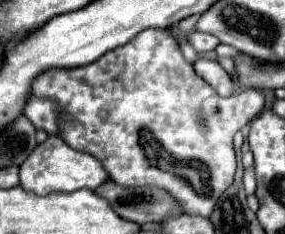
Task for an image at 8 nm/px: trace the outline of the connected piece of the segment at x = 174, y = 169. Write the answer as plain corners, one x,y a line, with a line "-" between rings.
145,29
135,35
129,45
105,53
91,65
47,69
35,77
31,89
39,97
59,101
67,115
67,127
63,127
61,139
73,149
97,157
115,183
123,187
159,187
179,203
183,213
201,217
213,213
219,195
233,183
237,167
233,135
255,119
265,105
259,89
219,97
205,79
197,77
193,65
185,61
171,29

